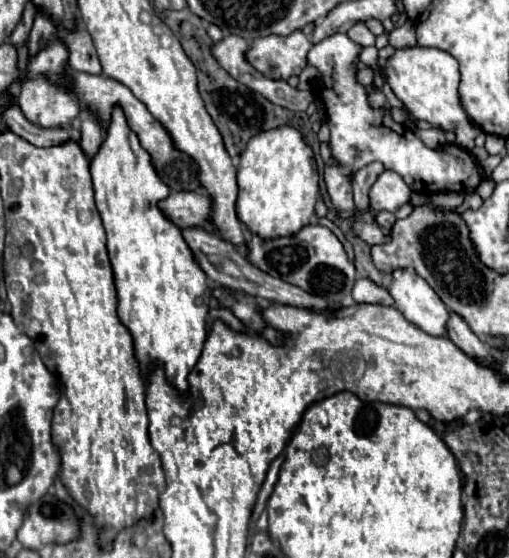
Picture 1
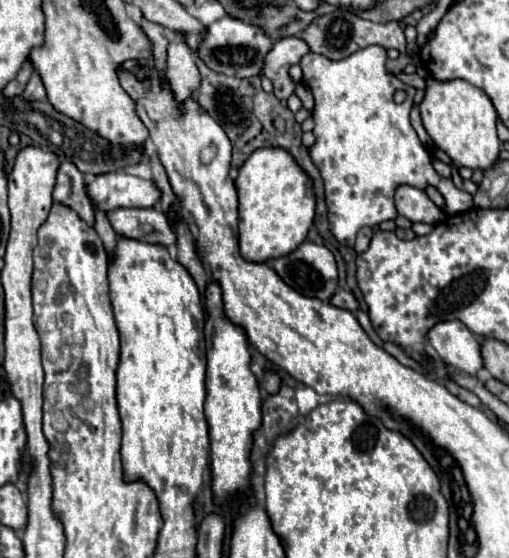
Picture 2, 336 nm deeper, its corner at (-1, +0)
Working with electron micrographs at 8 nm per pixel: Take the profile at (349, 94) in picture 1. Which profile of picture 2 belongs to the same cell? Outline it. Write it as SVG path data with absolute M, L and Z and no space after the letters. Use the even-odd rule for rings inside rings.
M380 45L364 47L340 61L332 61L320 53L308 53L302 57L300 67L304 71L304 81L314 95L314 135L316 145L310 149L310 157L314 165L320 169L324 187L326 187L326 205L328 205L328 221L334 237L346 245L354 247L354 239L360 227L380 225L388 221L388 209L396 209L394 205L394 189L398 185L414 185L424 189L426 185L434 185L446 199L446 213L466 213L474 207L472 195L458 189L452 179L440 177L432 167L432 157L420 143L416 131L412 129L410 112L416 89L398 81L392 73L386 71L386 49ZM396 89L404 89L408 93L402 105L396 105L392 95Z

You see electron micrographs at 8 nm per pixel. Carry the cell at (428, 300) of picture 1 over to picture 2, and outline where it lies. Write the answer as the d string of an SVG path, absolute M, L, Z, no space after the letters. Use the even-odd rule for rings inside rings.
M442 321L428 331L428 341L436 349L438 357L464 373L476 375L482 367L480 343L476 335L462 321Z

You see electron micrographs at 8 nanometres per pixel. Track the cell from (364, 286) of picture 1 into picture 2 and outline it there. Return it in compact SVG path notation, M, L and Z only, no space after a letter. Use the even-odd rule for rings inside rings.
M338 289L334 293L334 297L330 299L330 303L336 307L342 307L342 309L348 309L348 311L358 311L358 301L352 295L352 291L348 291L348 289Z

